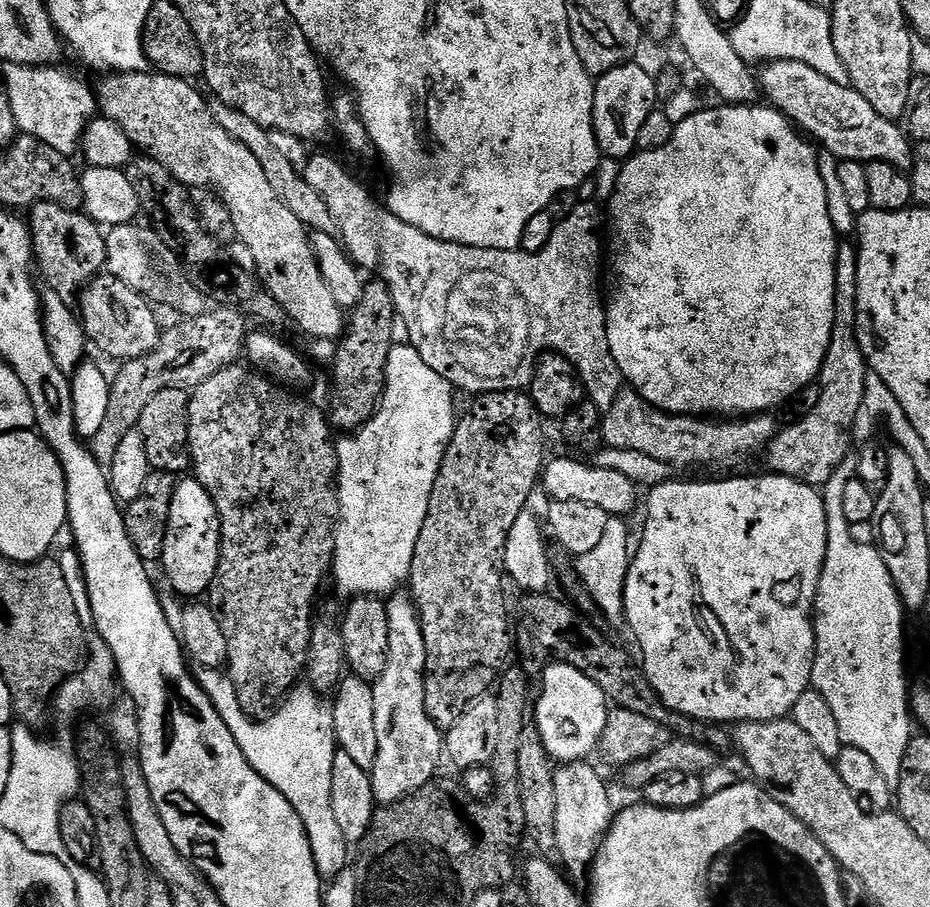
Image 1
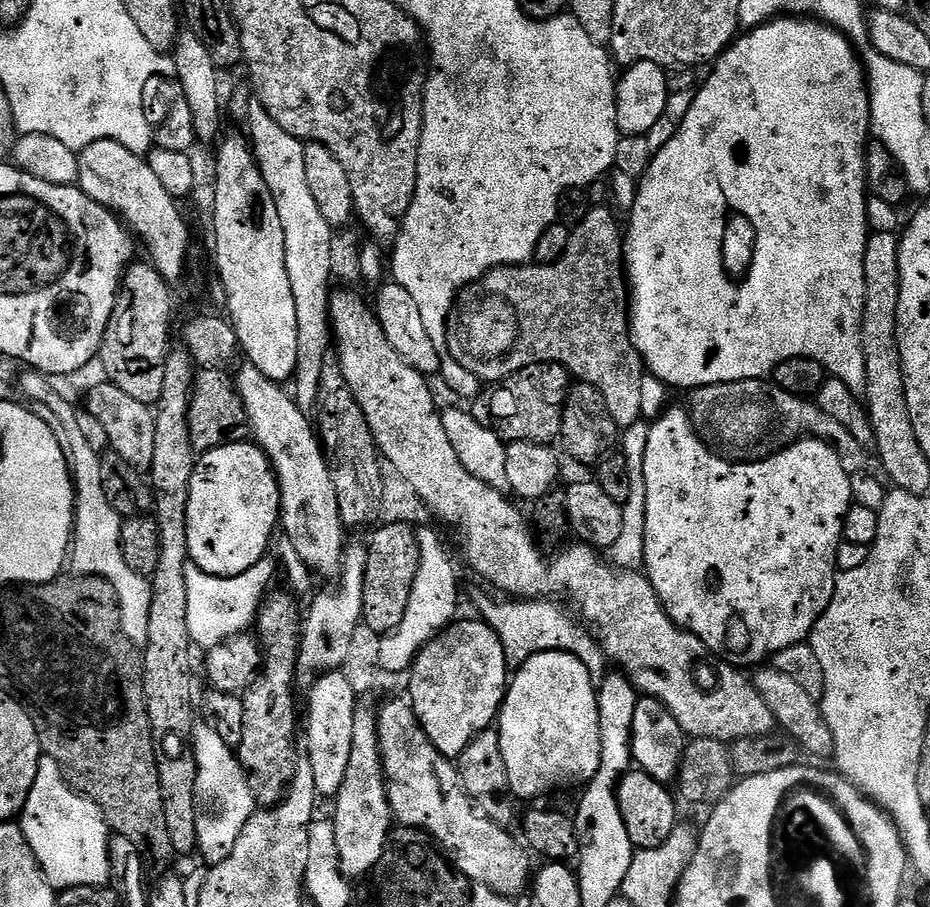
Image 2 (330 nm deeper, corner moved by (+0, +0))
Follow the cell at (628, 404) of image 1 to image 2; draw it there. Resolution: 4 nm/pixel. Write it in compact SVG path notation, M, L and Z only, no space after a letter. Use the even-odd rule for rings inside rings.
M767 379L711 384L695 389L691 396L690 419L696 435L725 460L762 460L808 437L830 445L838 454L838 462L842 462L842 470L846 470L849 476L859 477L859 472L881 475L879 459L862 450L862 445L836 419L830 418L830 414L823 412L811 399L790 394Z

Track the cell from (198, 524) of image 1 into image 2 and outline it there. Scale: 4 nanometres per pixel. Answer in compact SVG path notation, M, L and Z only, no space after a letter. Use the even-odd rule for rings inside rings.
M255 443L227 444L203 453L197 459L196 468L190 478L188 505L186 506L186 542L188 558L193 564L211 576L237 576L250 570L269 555L268 543L272 531L277 531L280 518L280 488L276 473L261 448Z

